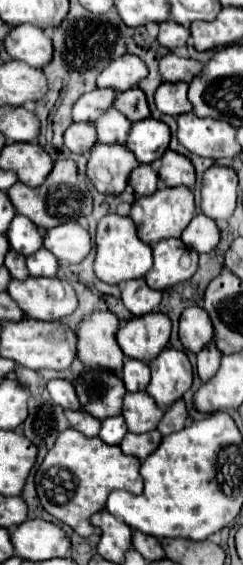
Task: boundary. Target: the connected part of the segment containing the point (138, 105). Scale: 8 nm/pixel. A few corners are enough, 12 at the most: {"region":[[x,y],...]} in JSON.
{"region":[[141,88],[119,92],[113,108],[131,122],[149,118]]}

